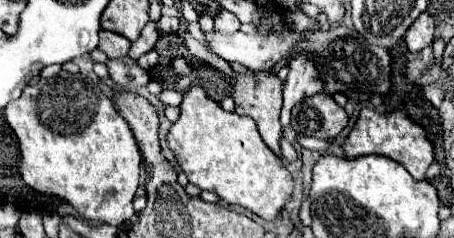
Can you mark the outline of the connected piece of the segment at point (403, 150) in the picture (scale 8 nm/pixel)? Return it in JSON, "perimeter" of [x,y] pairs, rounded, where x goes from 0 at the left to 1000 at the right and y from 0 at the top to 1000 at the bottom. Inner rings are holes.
{"perimeter":[[[795,458],[791,500],[782,508],[773,559],[764,567],[760,601],[756,601],[756,634],[764,668],[782,668],[782,660],[800,660],[800,651],[844,651],[857,660],[874,685],[883,685],[910,752],[936,752],[936,718],[941,702],[954,685],[954,609],[941,584],[941,559],[914,525],[901,492],[892,492],[892,475],[883,466],[866,466],[866,475],[830,475],[817,458]]]}

